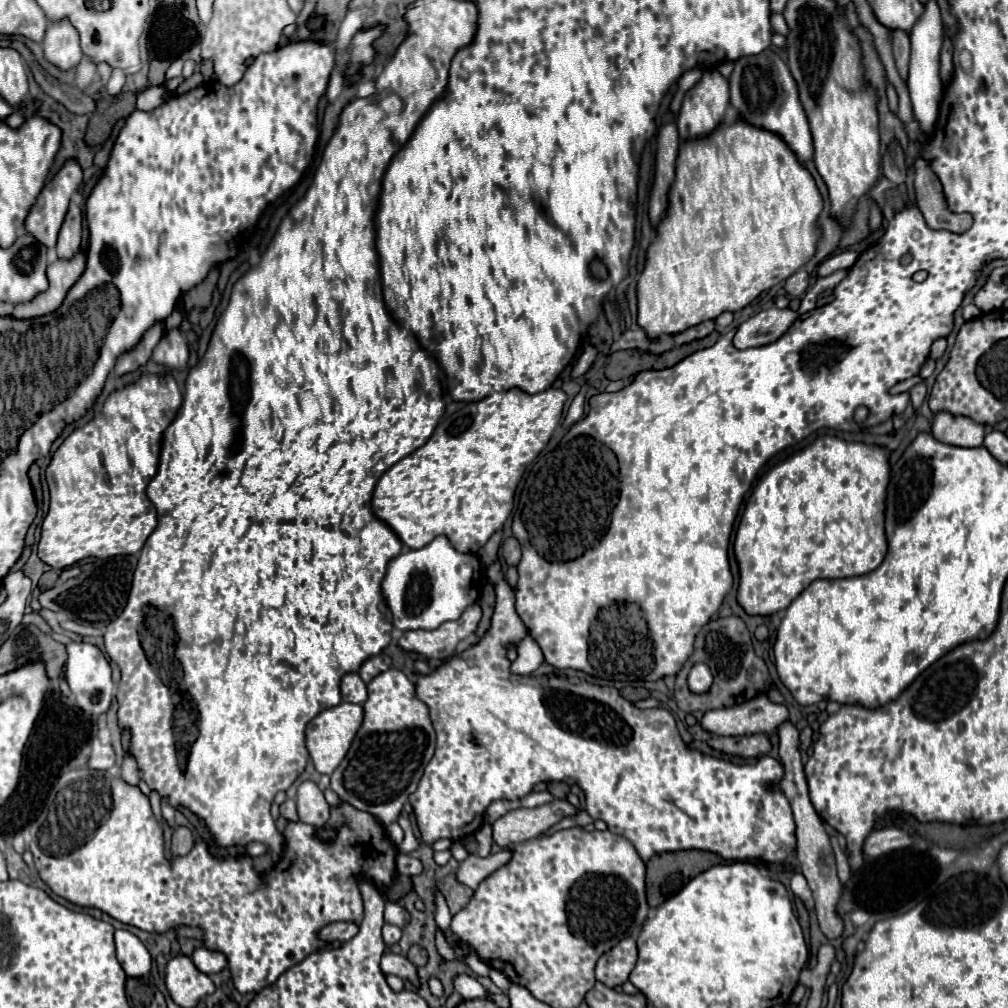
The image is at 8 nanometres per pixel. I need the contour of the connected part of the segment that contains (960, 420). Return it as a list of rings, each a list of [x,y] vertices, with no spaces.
[[[937,412],[931,432],[937,440],[953,446],[975,448],[983,444],[985,428],[967,416],[953,416],[949,412]]]

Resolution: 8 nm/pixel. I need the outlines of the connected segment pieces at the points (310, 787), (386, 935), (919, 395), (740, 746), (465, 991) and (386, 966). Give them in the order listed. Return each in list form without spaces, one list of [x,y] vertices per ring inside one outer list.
[[[303,782],[297,788],[297,810],[299,810],[301,822],[311,824],[315,828],[327,826],[331,818],[331,808],[325,802],[323,792],[313,782]]]
[[[385,924],[385,928],[383,928],[383,940],[385,940],[385,944],[395,944],[395,942],[399,942],[399,938],[401,938],[401,928],[399,926],[393,926],[393,924]]]
[[[925,382],[913,386],[913,388],[909,390],[909,396],[911,396],[911,404],[913,404],[913,408],[917,410],[917,408],[921,406],[921,402],[925,400],[925,396],[927,396],[927,386],[925,386]]]
[[[751,734],[751,736],[715,736],[709,740],[709,746],[733,756],[753,758],[753,756],[765,756],[771,750],[771,742],[767,734]]]
[[[463,974],[455,978],[455,990],[463,996],[463,1000],[481,1000],[487,998],[487,990],[471,976]]]
[[[391,952],[383,954],[381,970],[385,974],[395,974],[395,976],[399,976],[403,980],[411,980],[417,986],[417,968],[401,954],[391,954]]]

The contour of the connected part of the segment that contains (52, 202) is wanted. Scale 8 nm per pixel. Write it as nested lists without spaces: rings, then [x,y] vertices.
[[[71,158],[37,196],[37,202],[33,204],[25,220],[27,232],[37,236],[37,240],[41,240],[45,246],[53,248],[63,218],[67,214],[71,192],[75,192],[79,184],[81,184],[81,166],[75,158]]]

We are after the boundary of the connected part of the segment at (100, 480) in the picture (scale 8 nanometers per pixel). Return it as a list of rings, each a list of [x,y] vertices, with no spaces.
[[[145,374],[136,382],[111,392],[105,400],[103,414],[73,430],[63,440],[45,470],[51,502],[37,546],[37,554],[45,564],[49,564],[53,570],[65,570],[89,556],[111,558],[119,554],[135,554],[143,548],[145,540],[157,526],[157,512],[147,498],[145,488],[157,474],[161,438],[165,428],[177,416],[181,400],[183,398],[173,376]]]

